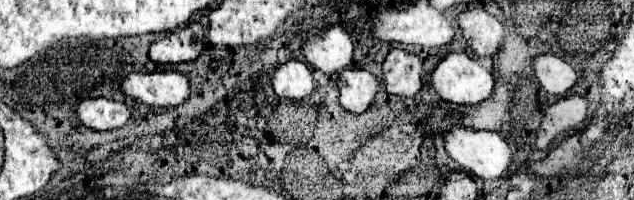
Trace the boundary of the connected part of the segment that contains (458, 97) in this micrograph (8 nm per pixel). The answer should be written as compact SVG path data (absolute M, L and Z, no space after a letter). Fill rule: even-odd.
M450 53L432 71L432 87L442 101L476 105L490 97L494 77L476 59L464 53Z

